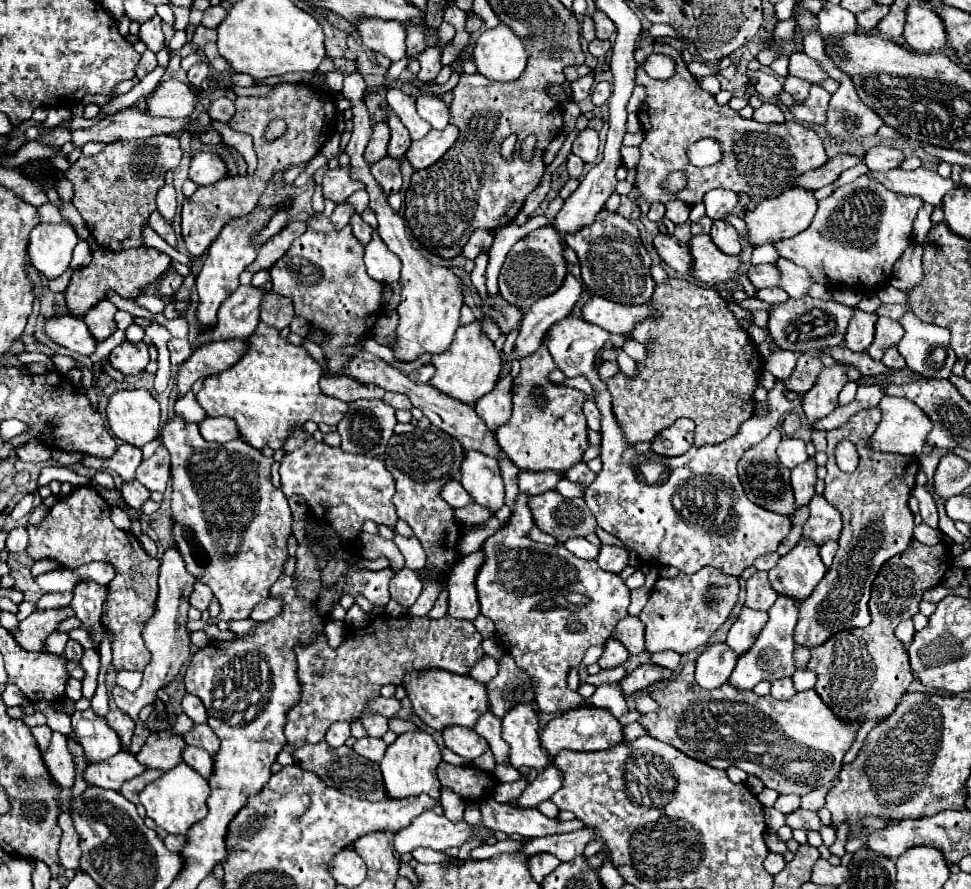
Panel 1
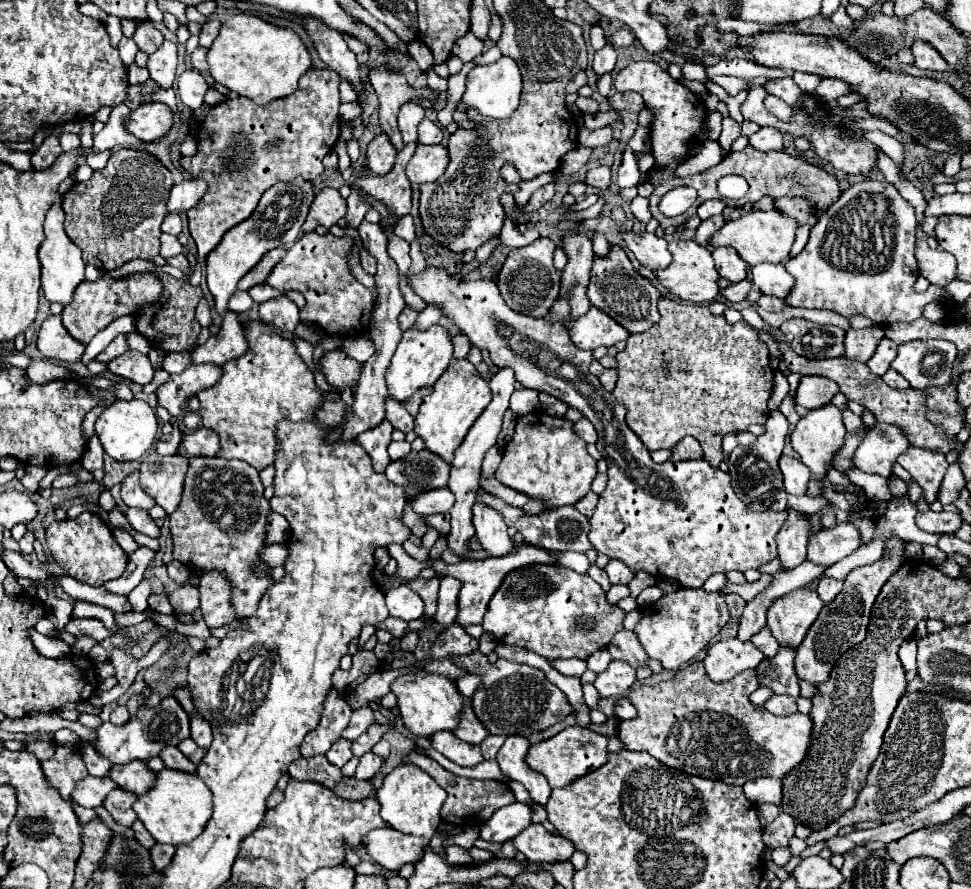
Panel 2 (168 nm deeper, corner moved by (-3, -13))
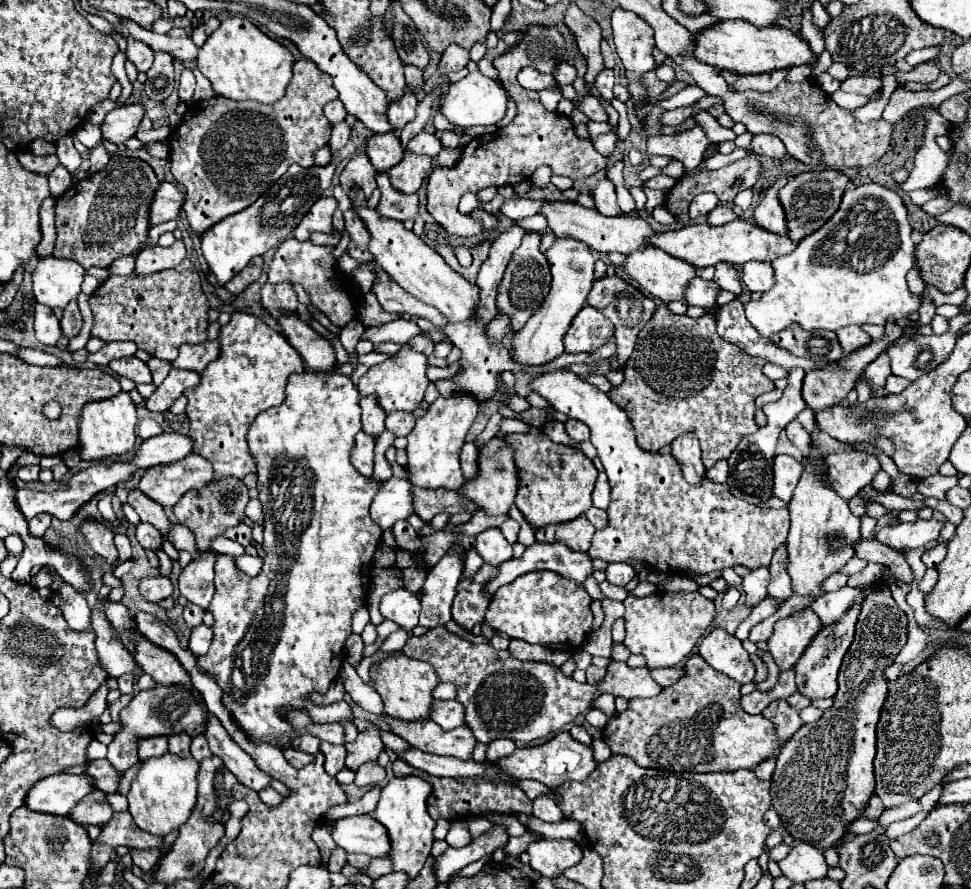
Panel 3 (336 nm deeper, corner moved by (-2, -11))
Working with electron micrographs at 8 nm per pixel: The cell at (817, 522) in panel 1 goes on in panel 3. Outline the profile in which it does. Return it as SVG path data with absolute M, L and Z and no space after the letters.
M860 540L860 546L856 546L856 556L866 562L874 562L874 564L882 564L882 566L890 568L890 572L900 582L912 584L912 580L914 580L914 572L910 568L910 564L906 562L904 554L892 550L876 540Z

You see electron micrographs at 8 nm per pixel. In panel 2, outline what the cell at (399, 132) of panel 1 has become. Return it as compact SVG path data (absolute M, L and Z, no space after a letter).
M387 68L369 70L369 80L371 80L375 92L379 94L379 122L381 122L381 128L391 138L393 146L397 150L401 150L405 144L403 144L399 126L397 126L397 112L405 102L415 100L423 94L431 94L431 90L425 90L425 88L415 90L413 86L409 86L405 82L403 76L397 76Z

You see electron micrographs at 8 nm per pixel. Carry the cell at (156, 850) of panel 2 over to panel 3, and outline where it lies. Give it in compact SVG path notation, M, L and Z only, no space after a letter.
M152 848L152 850L130 850L130 856L132 856L132 864L138 866L140 870L150 870L158 860L160 856L160 848Z

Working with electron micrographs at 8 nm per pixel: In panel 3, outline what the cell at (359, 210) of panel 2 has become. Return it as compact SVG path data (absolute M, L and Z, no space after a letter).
M358 152L350 158L344 172L340 174L340 184L344 190L348 190L348 186L360 186L364 194L370 196L372 190L376 188L376 174L378 172L370 164L368 156L364 152Z

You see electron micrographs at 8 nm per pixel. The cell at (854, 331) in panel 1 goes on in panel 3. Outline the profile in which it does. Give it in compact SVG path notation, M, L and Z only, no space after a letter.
M844 326L844 328L836 330L836 336L838 336L838 342L840 342L844 354L858 350L860 346L864 346L872 340L860 326Z

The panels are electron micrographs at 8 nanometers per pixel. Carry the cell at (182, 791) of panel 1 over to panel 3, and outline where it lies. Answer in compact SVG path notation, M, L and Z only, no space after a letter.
M172 752L158 758L148 758L140 764L140 770L132 780L126 798L128 798L128 812L144 832L166 836L170 830L180 828L190 818L198 794L196 782L198 766L200 764L192 756L180 758Z

